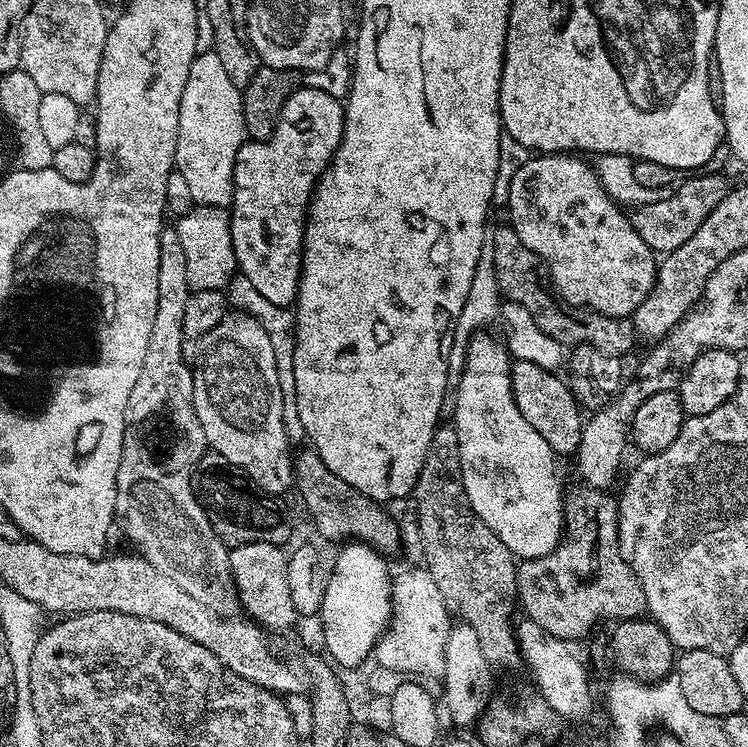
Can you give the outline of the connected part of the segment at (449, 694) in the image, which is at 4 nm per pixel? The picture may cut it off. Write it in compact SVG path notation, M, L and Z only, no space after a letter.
M453 623L449 630L449 638L446 640L445 666L442 669L442 677L444 676L444 704L442 700L442 708L444 712L445 710L448 711L449 718L456 723L453 725L475 725L482 713L488 709L488 701L493 699L494 696L494 691L492 692L492 672L494 672L493 665L488 663L486 654L482 650L482 642L478 642L478 634L474 634L474 630L469 624Z

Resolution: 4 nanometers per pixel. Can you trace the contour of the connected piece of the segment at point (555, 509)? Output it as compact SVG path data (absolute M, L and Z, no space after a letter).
M476 334L469 343L465 369L462 370L462 382L454 397L456 403L456 421L454 427L460 443L460 461L462 462L462 486L470 506L502 542L521 561L537 560L550 554L560 544L564 530L565 493L560 493L560 480L556 477L557 453L522 418L522 410L514 402L512 393L512 360L505 345L495 336Z

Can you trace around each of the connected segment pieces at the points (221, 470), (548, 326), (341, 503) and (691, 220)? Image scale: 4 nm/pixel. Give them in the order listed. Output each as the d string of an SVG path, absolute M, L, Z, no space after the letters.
M208 450L192 469L192 489L196 492L212 529L229 546L250 542L287 545L292 536L292 516L279 495L263 492L241 468L235 468L222 454Z
M510 226L497 228L498 230L492 232L494 270L497 272L501 297L505 301L512 301L522 306L543 334L556 339L563 346L588 344L607 356L627 357L627 352L638 344L631 319L603 316L600 312L581 310L561 302L546 275L544 261L536 257L534 250L526 250L526 246L522 246L522 238L518 238L518 234Z
M304 446L300 449L301 452L295 453L292 462L294 488L300 491L300 498L317 534L339 542L360 541L383 557L392 558L400 548L400 528L395 518L388 516L388 508L383 503L371 500L364 492L359 492L355 484L342 482L338 474L324 465L324 459L315 448Z
M704 174L689 175L692 176L689 180L681 179L674 190L669 191L658 202L638 204L631 209L630 219L634 230L638 230L638 238L642 238L642 242L646 242L652 252L667 254L678 250L678 246L692 237L694 230L702 226L714 206L718 206L718 202L722 202L722 198L729 192L730 184L722 177L700 175Z

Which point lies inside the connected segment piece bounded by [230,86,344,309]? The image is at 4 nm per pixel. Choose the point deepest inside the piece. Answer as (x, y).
(273, 179)

